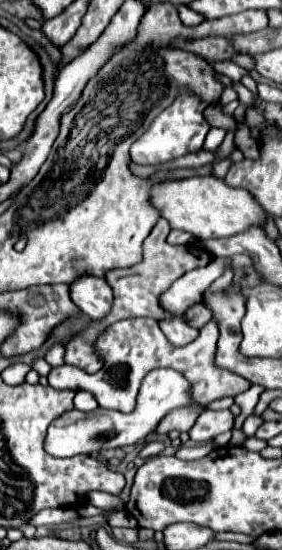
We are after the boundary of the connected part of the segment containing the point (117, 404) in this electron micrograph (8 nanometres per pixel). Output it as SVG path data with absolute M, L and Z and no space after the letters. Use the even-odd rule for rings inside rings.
M127 318L121 320L113 326L109 326L97 340L97 350L105 360L105 366L95 372L95 374L75 375L75 368L63 365L61 368L53 368L49 374L49 384L57 390L85 390L95 396L101 408L111 408L119 412L131 412L135 408L135 398L141 386L141 380L145 378L147 372L153 368L173 368L181 372L193 386L193 398L201 404L211 404L213 400L219 400L223 396L237 396L239 392L245 392L251 384L229 372L221 370L213 364L215 350L217 350L217 336L219 336L219 326L215 324L215 318L211 318L203 328L197 340L191 344L177 348L171 346L171 342L165 338L161 332L157 320L153 318Z

